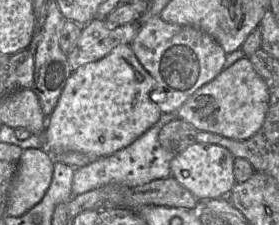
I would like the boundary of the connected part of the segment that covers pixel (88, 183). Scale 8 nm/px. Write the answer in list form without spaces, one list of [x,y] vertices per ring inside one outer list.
[[[162,113],[158,121],[151,128],[127,147],[110,156],[98,158],[86,166],[75,168],[72,182],[73,196],[108,184],[132,188],[154,180],[171,177],[170,162],[178,153],[163,148],[159,143],[158,136],[163,126],[175,118],[176,113]]]

